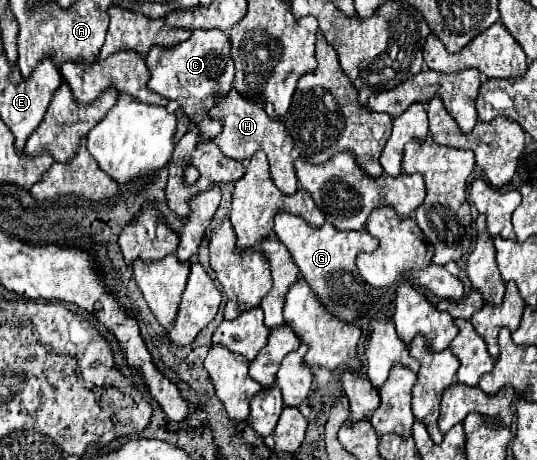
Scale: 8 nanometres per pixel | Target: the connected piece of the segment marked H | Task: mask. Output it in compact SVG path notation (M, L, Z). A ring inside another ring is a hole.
M231 88L227 96L219 98L219 102L209 110L209 116L223 122L223 130L215 138L215 142L217 142L217 146L221 148L221 152L227 158L243 162L243 160L249 160L257 150L263 150L267 154L267 158L269 158L271 180L279 186L279 190L283 194L295 194L297 178L295 178L293 156L291 156L293 140L285 132L283 122L273 122L257 102L249 102L247 98L237 94L235 88Z

